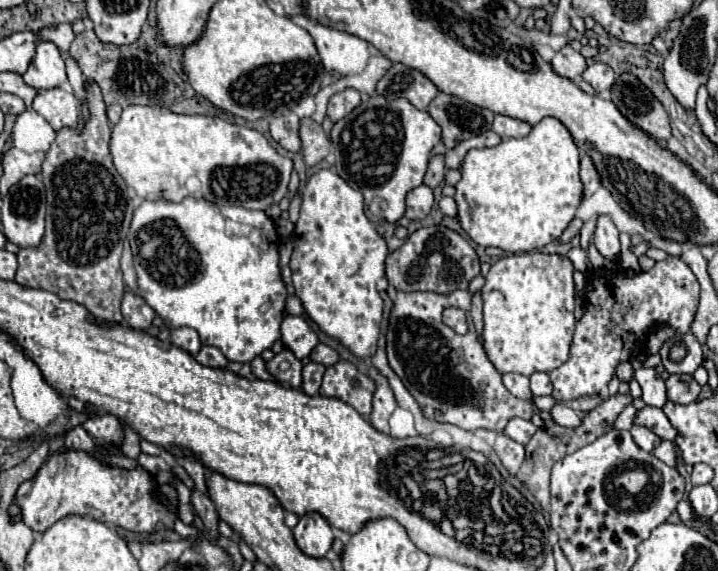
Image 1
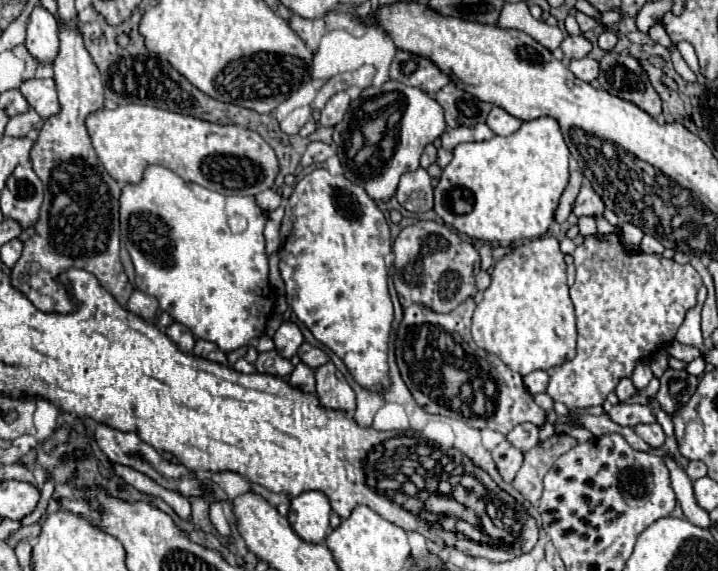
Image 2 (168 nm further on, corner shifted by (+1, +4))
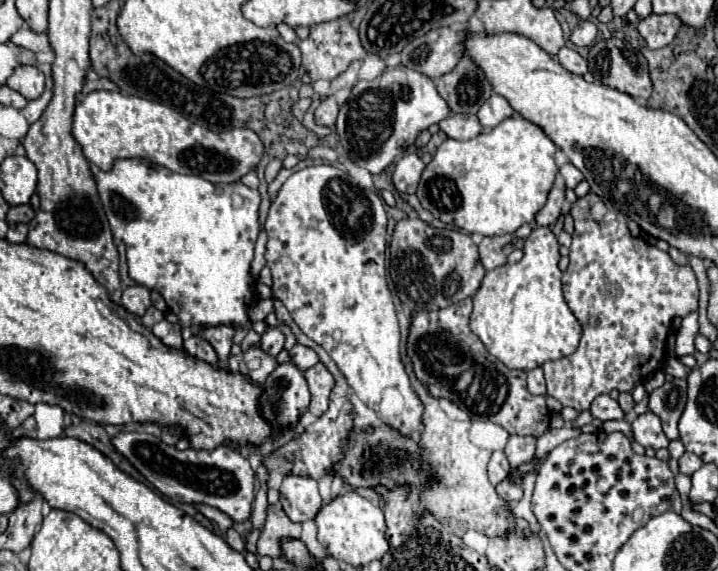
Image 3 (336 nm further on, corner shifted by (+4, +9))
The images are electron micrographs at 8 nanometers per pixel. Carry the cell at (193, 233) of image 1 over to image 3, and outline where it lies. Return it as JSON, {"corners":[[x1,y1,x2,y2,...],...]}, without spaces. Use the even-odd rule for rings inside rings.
{"corners":[[117,159,113,163,113,167,109,171,93,171,97,189,99,189,99,199,103,205,103,211,107,213,113,237,121,239,127,247,127,265,129,265,129,277,151,289,151,291,159,291,167,303,167,307,179,317,181,325,187,327,195,327,195,325,221,325,221,323,237,323,239,327,243,327,249,317,247,317,247,309,257,301,257,293,255,293,255,279,249,275,249,265,253,261,253,247,255,247,255,239,261,231,261,223,259,223,259,191,257,189,249,189,247,185,243,185,241,181,235,185,215,185,211,181,205,181,201,177,195,175,181,175,181,173,171,173,165,167,155,167,155,165,147,165,141,163,139,159]]}

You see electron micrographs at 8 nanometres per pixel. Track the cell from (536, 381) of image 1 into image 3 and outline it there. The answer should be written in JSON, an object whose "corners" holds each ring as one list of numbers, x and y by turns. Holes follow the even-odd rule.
{"corners":[[541,367,527,373,527,389,533,395,545,395,545,379,543,379,543,369]]}

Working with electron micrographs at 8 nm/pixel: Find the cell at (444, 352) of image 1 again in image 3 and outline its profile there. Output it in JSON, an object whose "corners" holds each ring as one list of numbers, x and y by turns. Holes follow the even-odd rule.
{"corners":[[465,299,457,305,449,305,439,311,421,311,411,321,411,333,407,339,407,353,413,361,415,375,429,387,433,397,447,397,455,401,459,407,469,409,469,415,477,421,491,421,507,429,511,435,533,435,539,437,549,429,549,409,545,405,545,397,535,397,525,387,525,371,515,371,505,367,497,357,493,357,479,337,469,329,469,315,473,303]]}

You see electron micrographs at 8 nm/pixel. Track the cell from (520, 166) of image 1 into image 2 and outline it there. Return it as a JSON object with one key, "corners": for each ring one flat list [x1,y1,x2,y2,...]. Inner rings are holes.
{"corners":[[536,118,530,122,522,122,520,130,512,136,494,136,486,142,466,142,454,148,452,162,444,168,442,178,434,190,434,210,436,214,460,234,470,238,478,238,484,242,520,242,540,238,548,232,554,222,554,210,558,208,558,198,562,190,566,190,566,182,570,178,568,160,570,150,562,138,560,126,554,118]]}

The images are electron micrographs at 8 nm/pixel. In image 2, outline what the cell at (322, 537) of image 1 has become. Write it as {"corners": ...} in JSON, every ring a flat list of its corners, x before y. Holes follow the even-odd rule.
{"corners":[[304,492,290,502,288,522,306,542,322,542,330,528,330,502,322,492]]}

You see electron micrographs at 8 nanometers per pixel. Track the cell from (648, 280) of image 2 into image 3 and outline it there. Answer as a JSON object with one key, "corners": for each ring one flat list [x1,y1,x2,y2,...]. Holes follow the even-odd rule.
{"corners":[[589,193,585,197,579,197,571,205,575,231,573,243,569,247,569,267,563,273,563,295,569,309,583,327,583,337,573,355,557,361,547,361,543,365,547,395,555,397,563,407,573,407,577,411,589,409,591,401,601,393,611,393,613,389,631,393,637,383,643,383,655,371,659,371,665,365,667,357,669,325,675,317,685,317,687,313,697,311,699,297,697,279,689,265,677,265,673,263,669,253,639,237,633,237,627,227,627,217,617,209,609,209,607,217,601,223,593,221,589,213,593,201,597,201,597,195]]}

